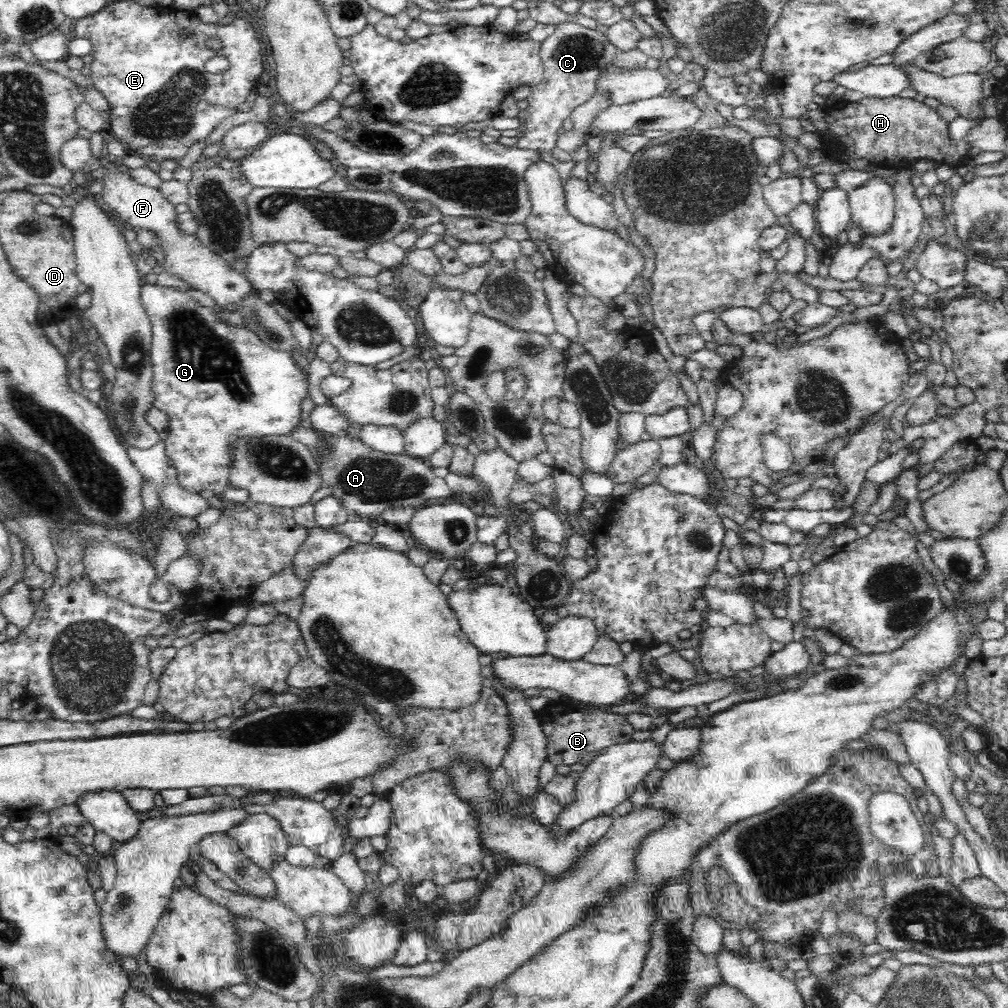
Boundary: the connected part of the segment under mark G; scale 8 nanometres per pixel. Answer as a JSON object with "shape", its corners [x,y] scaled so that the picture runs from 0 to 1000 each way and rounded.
{"shape":[[[142,279],[138,286],[138,295],[144,306],[144,311],[150,317],[151,324],[150,358],[153,368],[152,387],[156,394],[156,399],[153,403],[163,409],[168,417],[166,426],[169,427],[169,431],[162,437],[164,449],[167,451],[167,454],[169,454],[171,462],[176,466],[176,478],[179,479],[179,481],[191,489],[203,490],[207,493],[211,491],[219,494],[227,477],[228,454],[226,450],[226,440],[230,438],[228,435],[232,435],[232,433],[257,434],[262,432],[286,432],[289,425],[299,420],[298,403],[300,403],[302,395],[304,395],[307,390],[308,372],[304,372],[304,368],[300,367],[300,365],[294,361],[294,357],[292,357],[288,350],[268,345],[240,322],[230,322],[220,319],[208,305],[198,303],[196,299],[178,287],[169,284],[158,284],[156,281],[147,282]]]}

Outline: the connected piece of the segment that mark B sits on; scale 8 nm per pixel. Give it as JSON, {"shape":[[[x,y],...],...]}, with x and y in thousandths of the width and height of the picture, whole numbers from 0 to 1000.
{"shape":[[[548,695],[538,704],[532,705],[536,719],[543,733],[543,754],[546,757],[560,758],[583,758],[597,746],[598,742],[608,738],[627,736],[630,723],[623,717],[621,709],[603,707],[597,704],[577,706],[567,701],[565,696]]]}

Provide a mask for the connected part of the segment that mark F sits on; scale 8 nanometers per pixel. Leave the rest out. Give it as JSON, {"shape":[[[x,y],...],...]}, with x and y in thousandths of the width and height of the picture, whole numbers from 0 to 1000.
{"shape":[[[118,161],[112,163],[111,168],[105,169],[102,190],[97,197],[107,202],[108,208],[113,210],[113,214],[121,222],[135,229],[150,230],[154,234],[154,249],[160,257],[159,263],[163,270],[179,276],[191,288],[203,290],[210,298],[214,298],[214,302],[228,302],[241,297],[247,289],[248,279],[233,270],[222,255],[200,242],[194,233],[181,230],[174,202],[161,195],[157,187],[141,186],[127,178],[125,170]]]}

